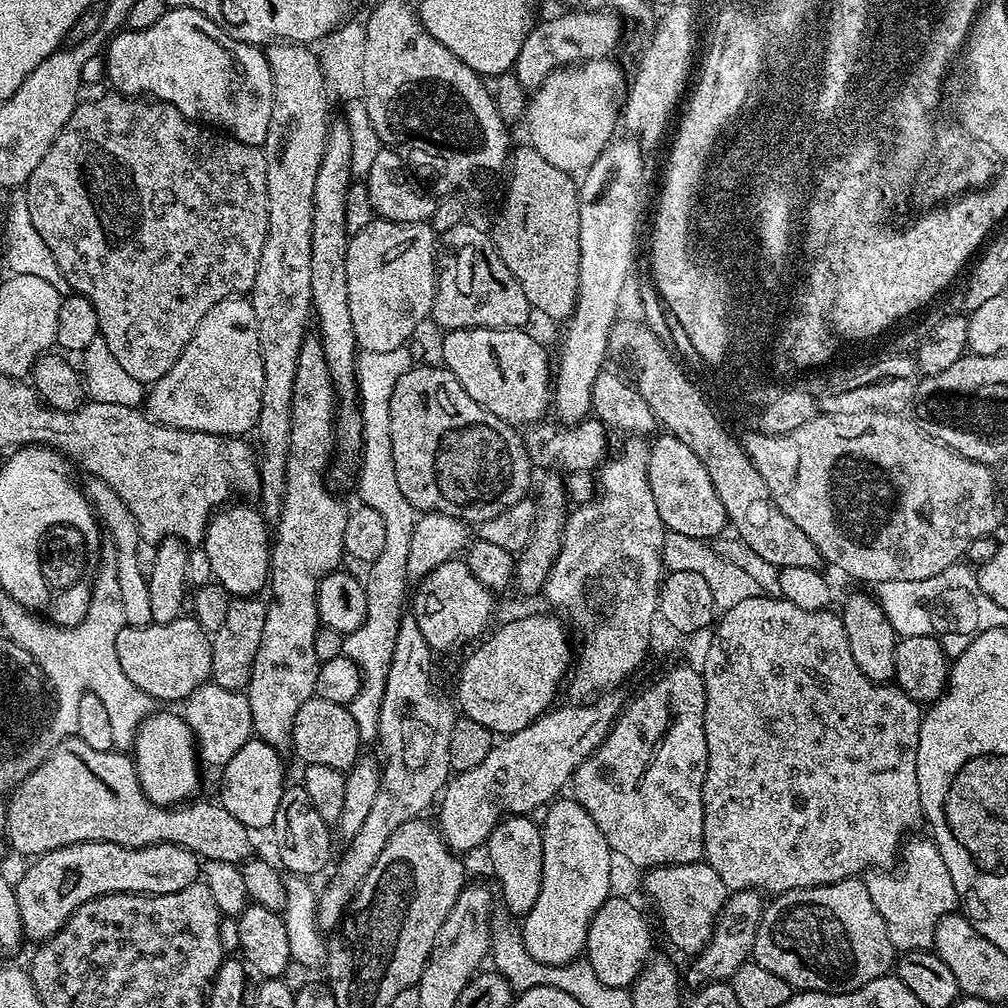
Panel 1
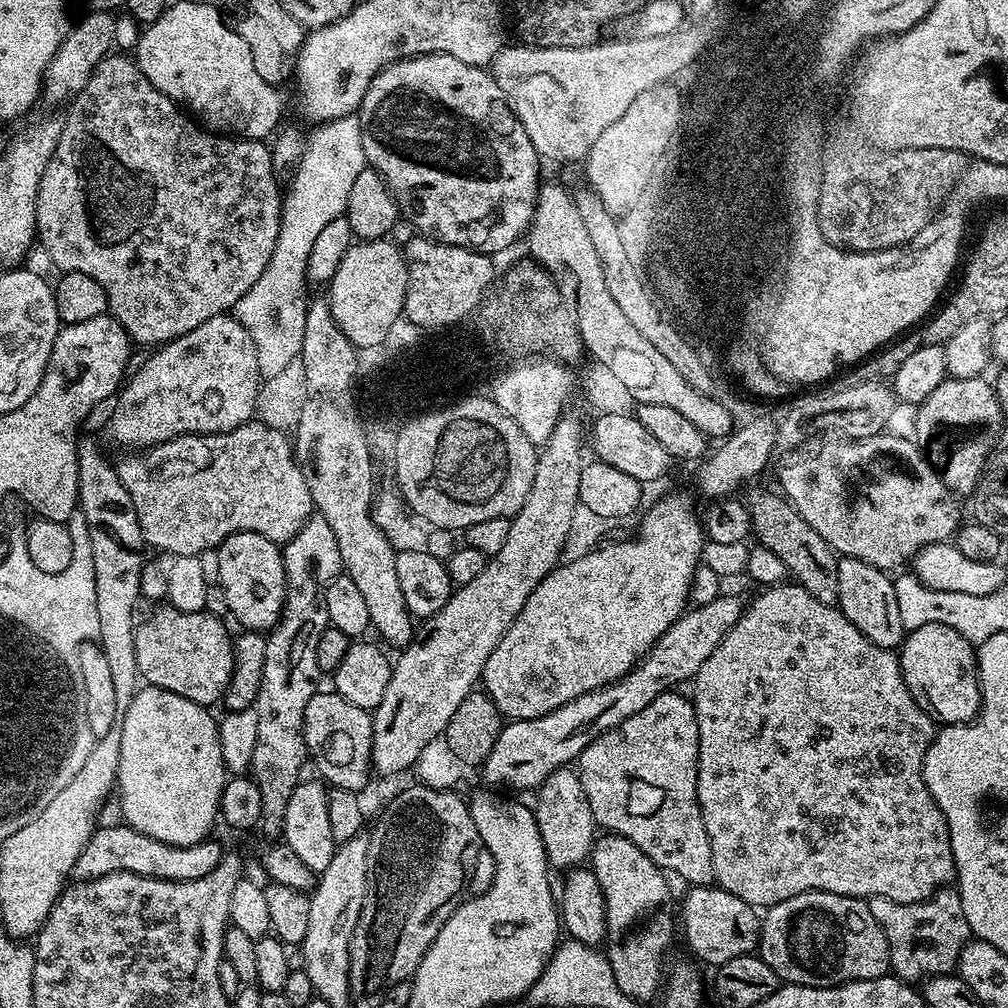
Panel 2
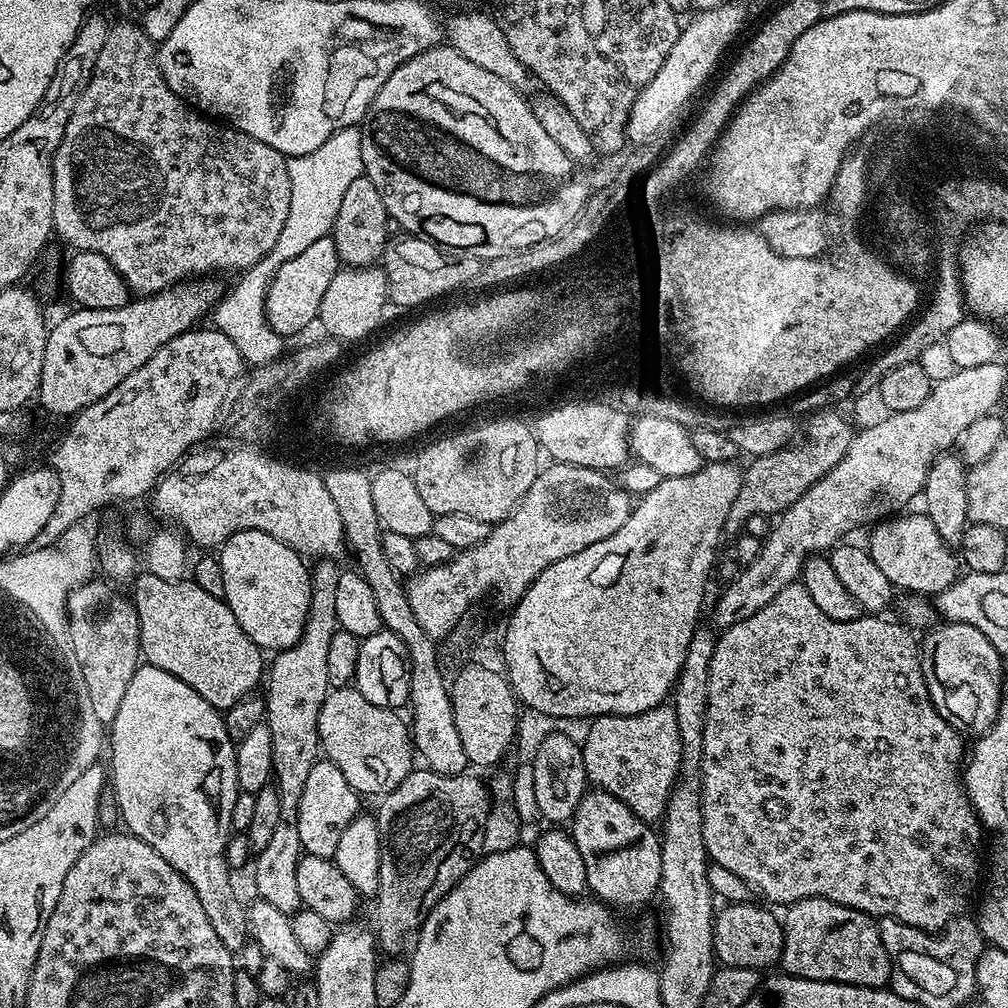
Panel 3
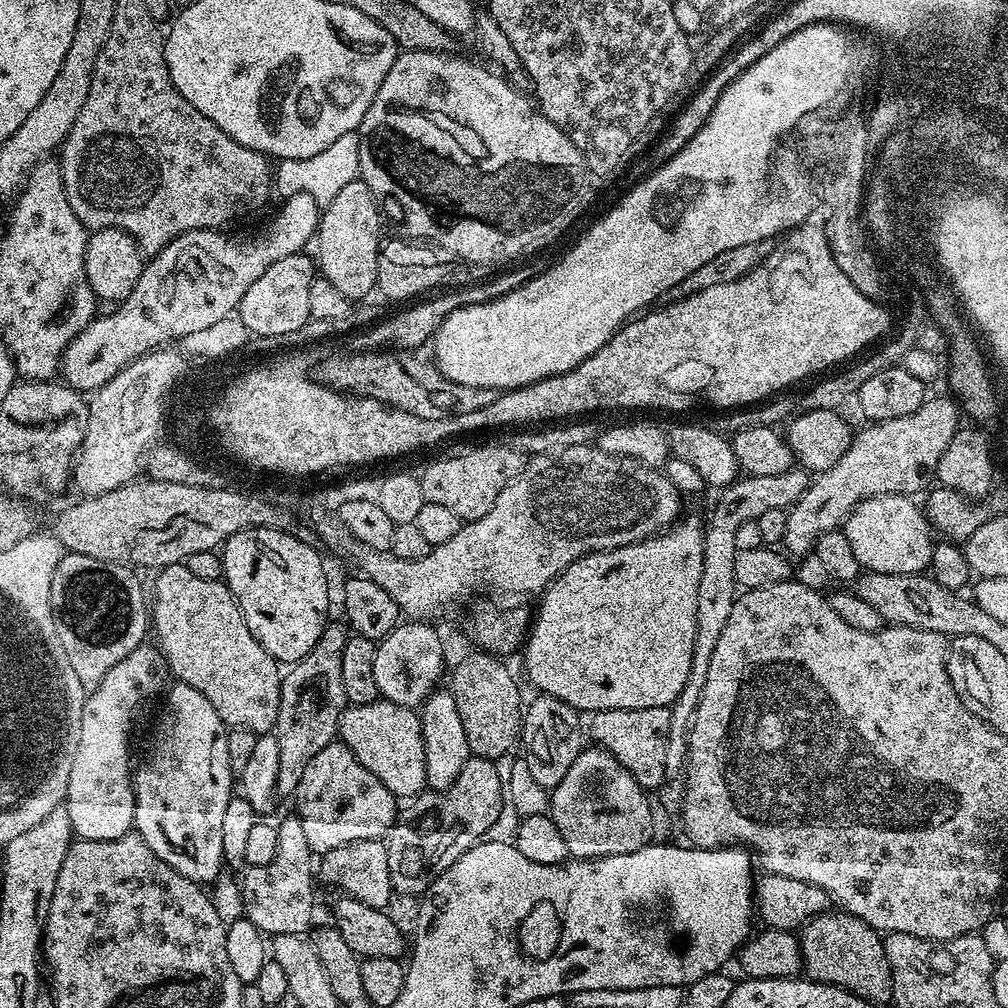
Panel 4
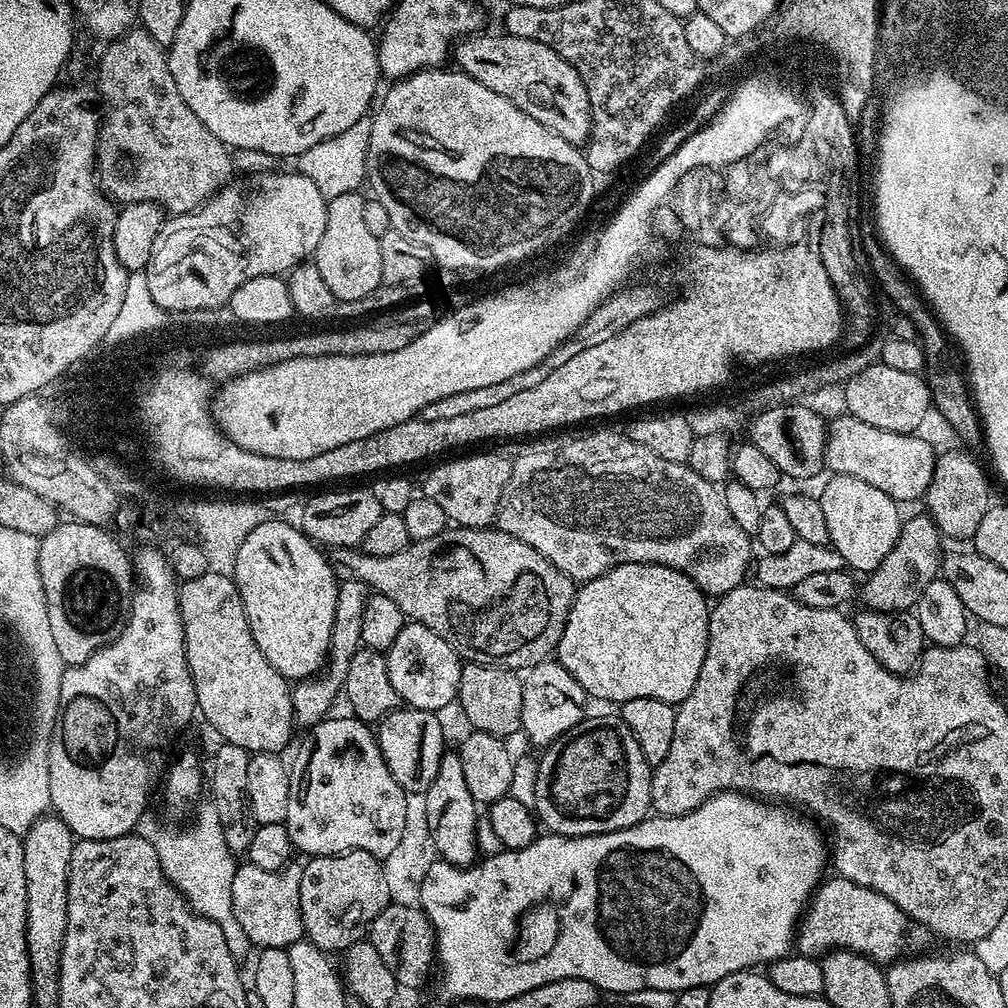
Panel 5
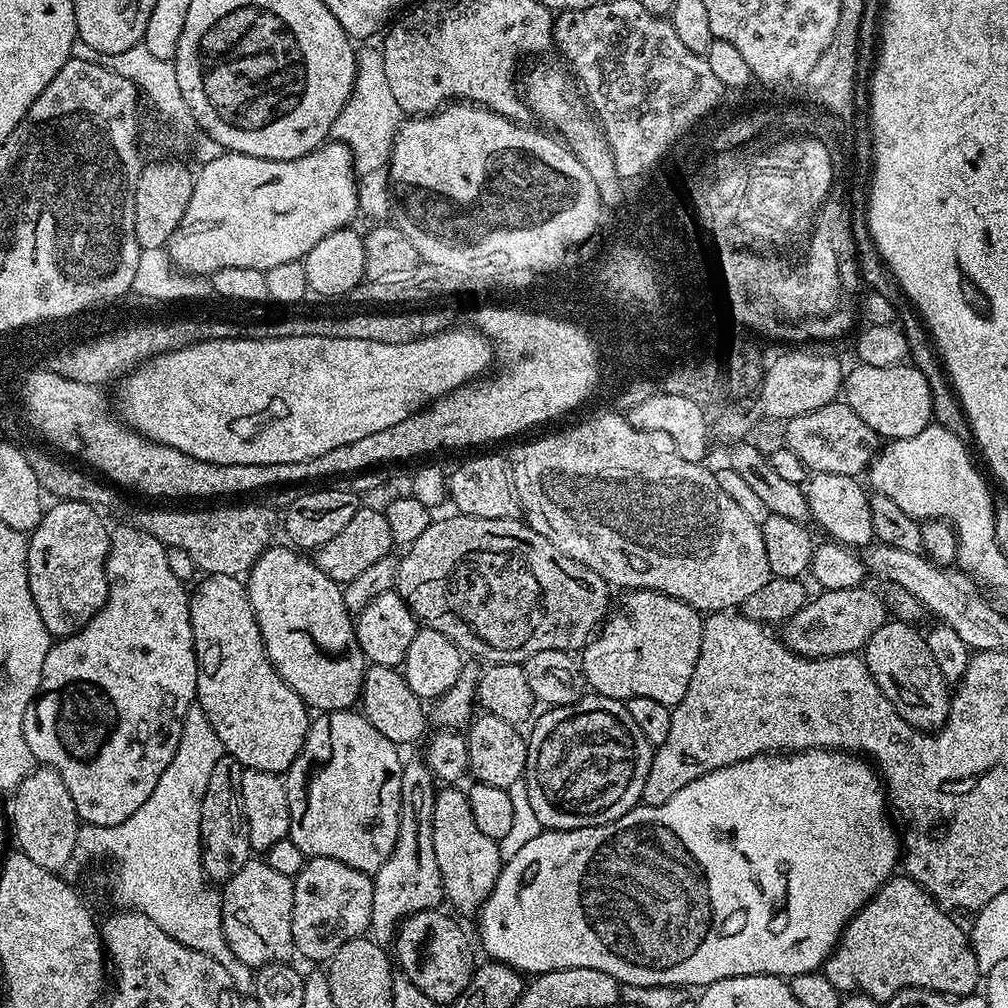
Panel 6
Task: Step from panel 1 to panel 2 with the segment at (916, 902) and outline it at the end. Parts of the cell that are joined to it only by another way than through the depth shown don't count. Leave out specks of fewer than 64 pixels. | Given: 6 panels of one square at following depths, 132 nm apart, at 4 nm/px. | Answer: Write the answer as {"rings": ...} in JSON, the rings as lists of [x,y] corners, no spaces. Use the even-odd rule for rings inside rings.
{"rings":[[[955,887],[941,888],[929,900],[917,904],[890,902],[890,898],[873,896],[868,900],[870,914],[884,928],[890,946],[890,968],[905,982],[920,982],[930,976],[947,976],[957,967],[960,951],[972,936],[962,914],[962,898]]]}

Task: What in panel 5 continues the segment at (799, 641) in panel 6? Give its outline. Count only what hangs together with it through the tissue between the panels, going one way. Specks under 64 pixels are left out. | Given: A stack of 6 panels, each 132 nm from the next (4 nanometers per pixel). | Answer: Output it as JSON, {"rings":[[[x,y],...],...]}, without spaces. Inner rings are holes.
{"rings":[[[921,514],[921,516],[912,516],[909,520],[907,517],[903,521],[900,537],[894,550],[890,550],[890,554],[886,554],[884,561],[871,572],[865,579],[868,581],[865,584],[863,581],[862,587],[859,589],[859,599],[864,599],[863,607],[873,612],[902,612],[911,609],[922,594],[922,590],[926,590],[926,586],[930,586],[930,582],[941,575],[942,551],[940,552],[940,543],[942,543],[941,534],[931,516]]]}

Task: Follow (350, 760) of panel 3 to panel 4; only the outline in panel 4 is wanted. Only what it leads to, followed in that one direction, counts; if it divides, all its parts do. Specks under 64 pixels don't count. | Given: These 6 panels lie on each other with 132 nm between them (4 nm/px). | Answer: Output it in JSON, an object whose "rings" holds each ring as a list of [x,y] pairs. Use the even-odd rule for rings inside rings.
{"rings":[[[377,698],[369,704],[353,704],[340,719],[339,739],[397,798],[415,798],[426,788],[426,750],[417,709]]]}

